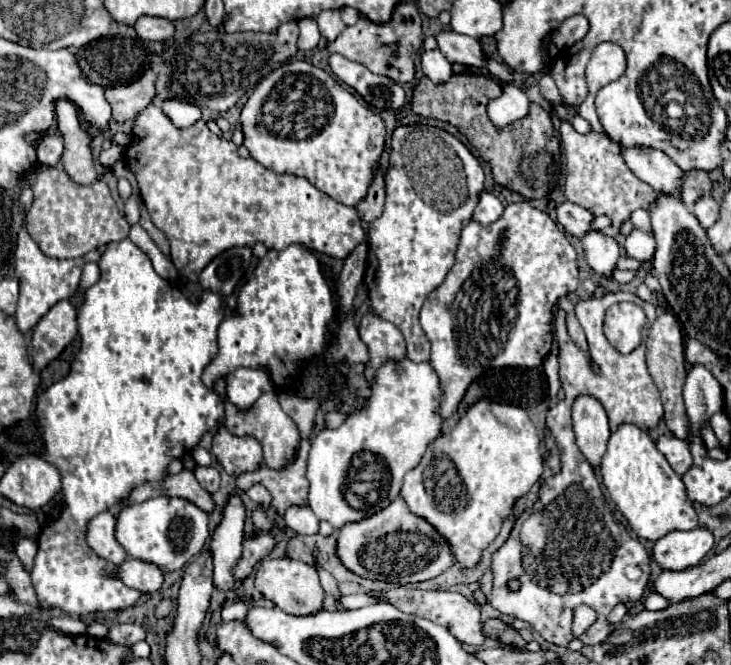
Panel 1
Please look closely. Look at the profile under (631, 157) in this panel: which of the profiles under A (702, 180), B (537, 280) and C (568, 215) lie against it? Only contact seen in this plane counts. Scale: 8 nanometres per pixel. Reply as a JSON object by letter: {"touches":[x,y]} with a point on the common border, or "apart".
{"A":{"touches":[681,185]},"B":"apart","C":"apart"}

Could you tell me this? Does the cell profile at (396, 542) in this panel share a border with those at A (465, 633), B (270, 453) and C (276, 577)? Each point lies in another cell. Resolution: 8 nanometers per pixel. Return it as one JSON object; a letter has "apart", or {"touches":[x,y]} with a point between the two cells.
{"A":{"touches":[396,585]},"B":"apart","C":"apart"}

